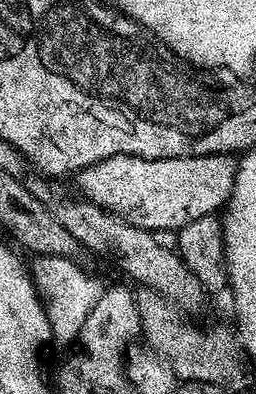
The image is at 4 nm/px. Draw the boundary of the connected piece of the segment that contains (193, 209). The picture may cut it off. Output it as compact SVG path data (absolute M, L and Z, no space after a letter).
M228 153L158 159L118 154L112 158L102 159L92 166L87 166L75 174L74 180L76 180L77 186L75 185L75 188L78 190L79 196L84 197L87 201L93 201L96 205L101 205L103 209L122 219L126 219L126 223L134 223L134 227L142 227L149 231L155 231L155 229L179 231L187 227L188 224L194 223L195 220L202 219L203 216L210 215L211 212L222 207L224 197L227 197L227 193L232 190L237 164L237 158Z

